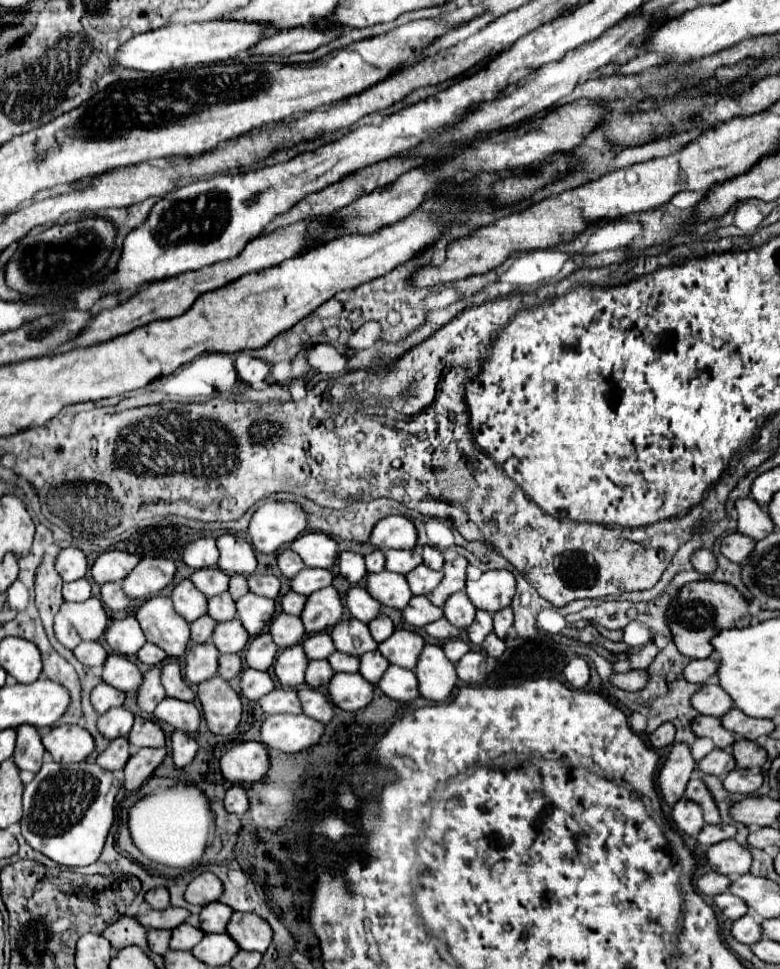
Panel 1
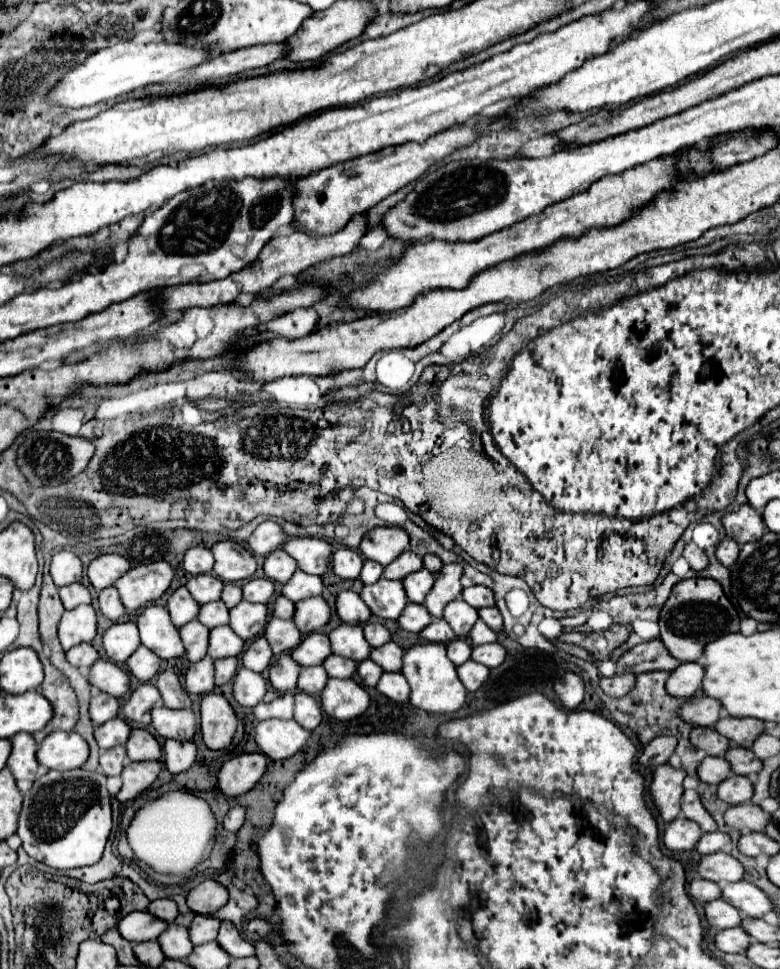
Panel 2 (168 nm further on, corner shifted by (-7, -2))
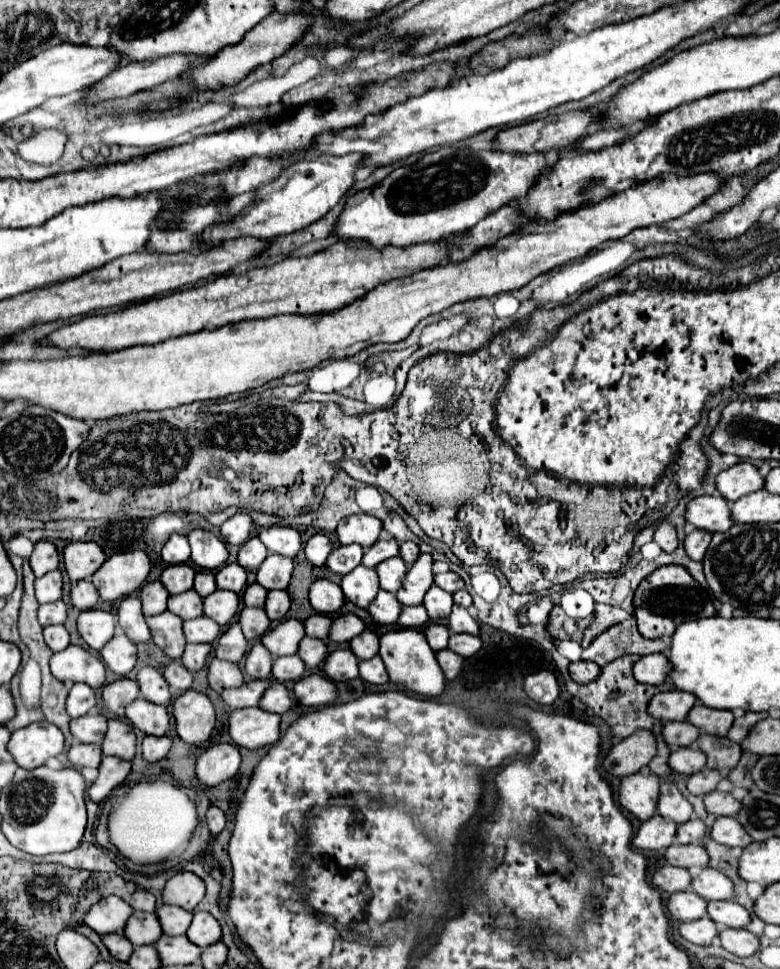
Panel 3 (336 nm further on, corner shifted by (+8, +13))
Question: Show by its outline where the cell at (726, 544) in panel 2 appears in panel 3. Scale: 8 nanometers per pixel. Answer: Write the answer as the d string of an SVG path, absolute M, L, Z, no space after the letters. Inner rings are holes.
M693 531L685 537L683 545L685 545L685 553L693 559L693 561L703 561L703 555L709 547L709 541L711 541L711 533L705 533L705 531Z

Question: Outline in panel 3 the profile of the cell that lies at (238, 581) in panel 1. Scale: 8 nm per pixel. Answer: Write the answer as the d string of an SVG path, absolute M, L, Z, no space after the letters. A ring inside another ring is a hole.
M199 571L197 575L195 575L195 585L193 585L193 589L197 591L197 593L201 593L201 597L207 597L207 595L211 595L217 587L215 587L215 577L213 577L213 573L209 573L209 571Z

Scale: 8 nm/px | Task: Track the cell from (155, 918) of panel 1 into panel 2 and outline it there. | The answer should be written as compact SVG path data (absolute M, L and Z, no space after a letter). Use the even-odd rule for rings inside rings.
M130 912L118 922L120 934L130 942L156 940L160 932L164 932L164 928L168 928L168 924L164 924L164 920L152 916L150 912Z

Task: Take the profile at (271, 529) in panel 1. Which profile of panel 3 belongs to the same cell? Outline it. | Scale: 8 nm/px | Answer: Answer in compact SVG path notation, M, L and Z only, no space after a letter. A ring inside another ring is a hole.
M237 513L231 519L227 519L219 529L229 545L243 545L251 533L251 519L245 513Z

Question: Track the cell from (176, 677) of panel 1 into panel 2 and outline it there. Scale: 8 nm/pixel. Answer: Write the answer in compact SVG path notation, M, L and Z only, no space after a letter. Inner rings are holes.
M172 670L160 672L156 686L162 694L166 708L190 708L192 706L190 694L186 692L186 688L180 684L178 676Z

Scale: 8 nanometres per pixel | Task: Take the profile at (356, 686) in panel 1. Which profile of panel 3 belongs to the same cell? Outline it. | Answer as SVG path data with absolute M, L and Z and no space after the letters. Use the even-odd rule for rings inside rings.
M309 675L295 683L293 695L305 707L323 707L337 701L337 687L323 675Z

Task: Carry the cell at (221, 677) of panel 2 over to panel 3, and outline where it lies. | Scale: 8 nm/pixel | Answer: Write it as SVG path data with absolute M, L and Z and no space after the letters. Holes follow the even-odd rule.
M187 645L185 653L181 655L181 663L189 671L199 671L207 661L209 651L211 651L211 645Z

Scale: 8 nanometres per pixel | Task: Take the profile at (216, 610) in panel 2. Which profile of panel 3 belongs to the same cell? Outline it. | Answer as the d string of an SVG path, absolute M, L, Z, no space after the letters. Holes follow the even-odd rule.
M189 589L185 593L173 595L167 601L167 609L171 613L175 613L177 617L183 619L195 619L199 615L203 615L203 599L195 589Z

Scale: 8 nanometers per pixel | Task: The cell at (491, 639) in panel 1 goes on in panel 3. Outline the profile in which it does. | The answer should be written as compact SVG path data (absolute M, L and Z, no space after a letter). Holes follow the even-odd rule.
M459 633L459 635L451 635L449 645L447 645L453 653L461 655L461 657L471 657L481 649L481 639L475 635L467 635L467 633Z

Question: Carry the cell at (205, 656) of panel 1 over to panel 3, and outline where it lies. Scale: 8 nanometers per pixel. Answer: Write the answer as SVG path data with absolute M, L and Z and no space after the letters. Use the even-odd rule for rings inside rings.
M173 661L169 667L165 667L163 677L165 677L165 681L169 683L169 687L173 687L173 689L177 689L177 691L187 691L187 689L191 689L193 673L187 671L179 661Z

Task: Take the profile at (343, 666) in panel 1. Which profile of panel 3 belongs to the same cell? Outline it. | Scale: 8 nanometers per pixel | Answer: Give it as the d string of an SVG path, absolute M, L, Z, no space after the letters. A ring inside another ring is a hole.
M303 637L297 653L299 653L301 661L305 661L305 667L313 669L313 667L319 667L325 661L325 657L327 657L327 645L321 639Z

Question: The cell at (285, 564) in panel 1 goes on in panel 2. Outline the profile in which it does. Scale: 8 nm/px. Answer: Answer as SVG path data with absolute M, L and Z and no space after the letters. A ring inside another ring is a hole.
M282 548L270 552L266 558L266 564L264 564L266 578L270 578L274 582L282 582L282 584L288 582L296 570L298 570L296 560L292 560Z

